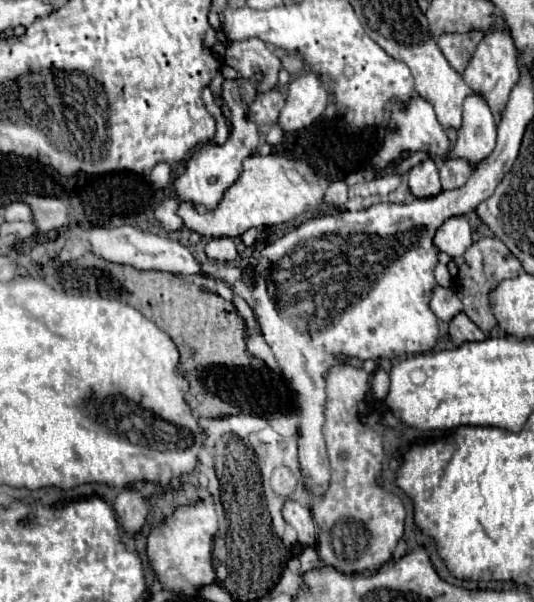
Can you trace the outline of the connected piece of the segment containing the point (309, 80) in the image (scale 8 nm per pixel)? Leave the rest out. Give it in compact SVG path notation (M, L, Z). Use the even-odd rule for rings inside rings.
M317 73L295 77L287 85L285 109L281 109L277 123L285 133L309 127L317 117L321 117L327 103L329 91L323 89Z

